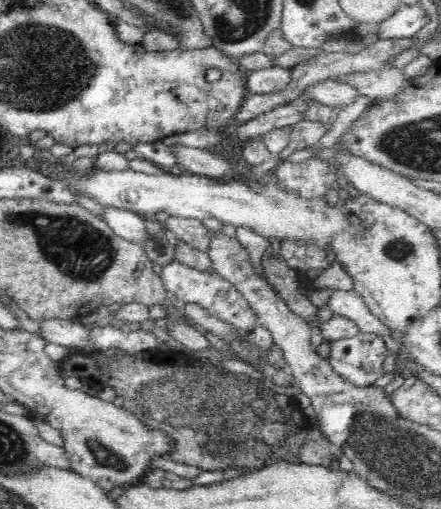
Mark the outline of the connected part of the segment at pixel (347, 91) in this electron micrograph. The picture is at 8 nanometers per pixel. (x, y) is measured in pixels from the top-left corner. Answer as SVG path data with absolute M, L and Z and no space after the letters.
M330 80L318 83L314 87L306 87L306 94L312 94L316 101L334 107L335 105L350 105L362 97L360 90L344 80Z

